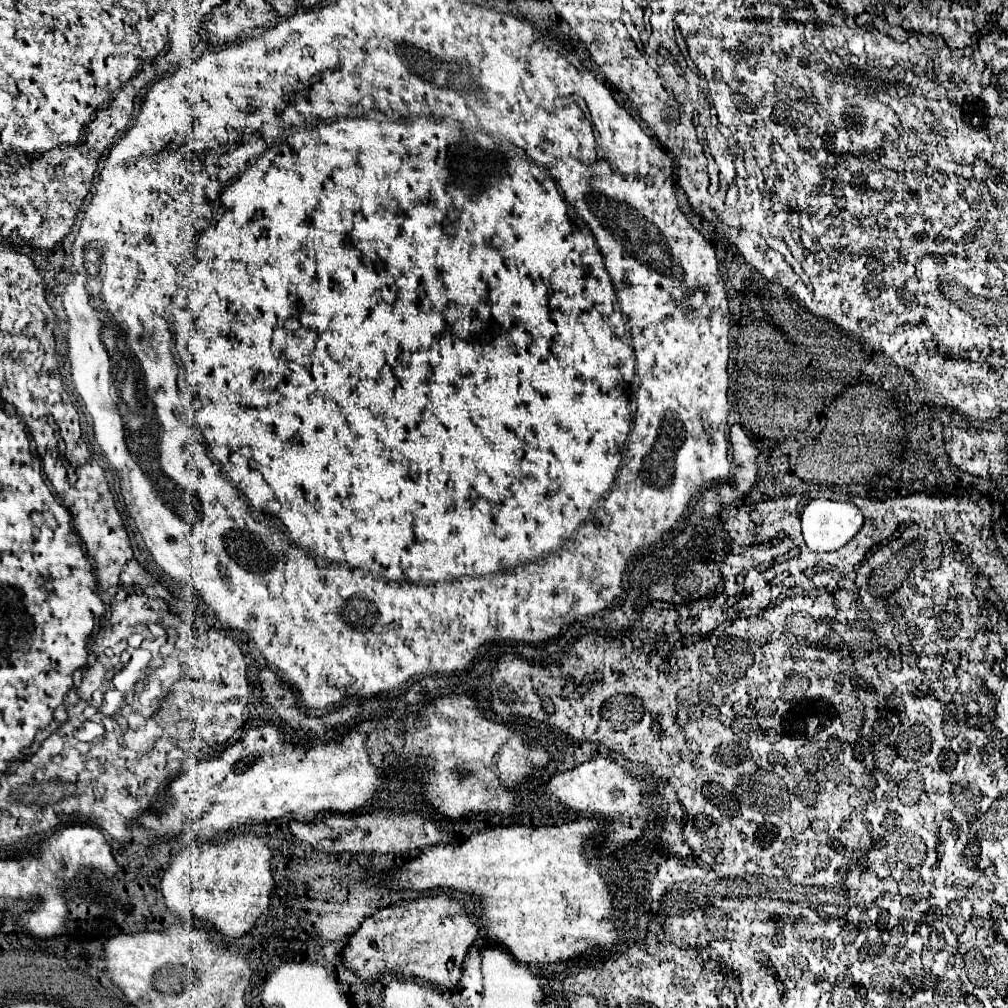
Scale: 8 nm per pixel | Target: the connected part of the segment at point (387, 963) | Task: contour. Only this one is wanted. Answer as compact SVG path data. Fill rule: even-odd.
M431 893L425 897L417 897L411 901L399 901L387 907L377 909L371 917L363 921L357 933L351 935L347 947L343 949L343 957L353 971L357 971L365 979L375 979L381 973L395 973L401 977L421 977L433 985L441 987L455 987L461 979L461 963L467 949L479 935L479 927L469 915L459 899L453 899L443 893Z

